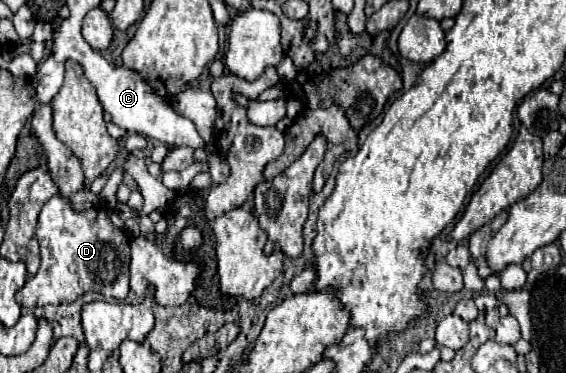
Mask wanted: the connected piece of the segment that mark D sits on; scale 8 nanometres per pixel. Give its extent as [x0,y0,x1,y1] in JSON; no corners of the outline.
[16,196,130,306]

